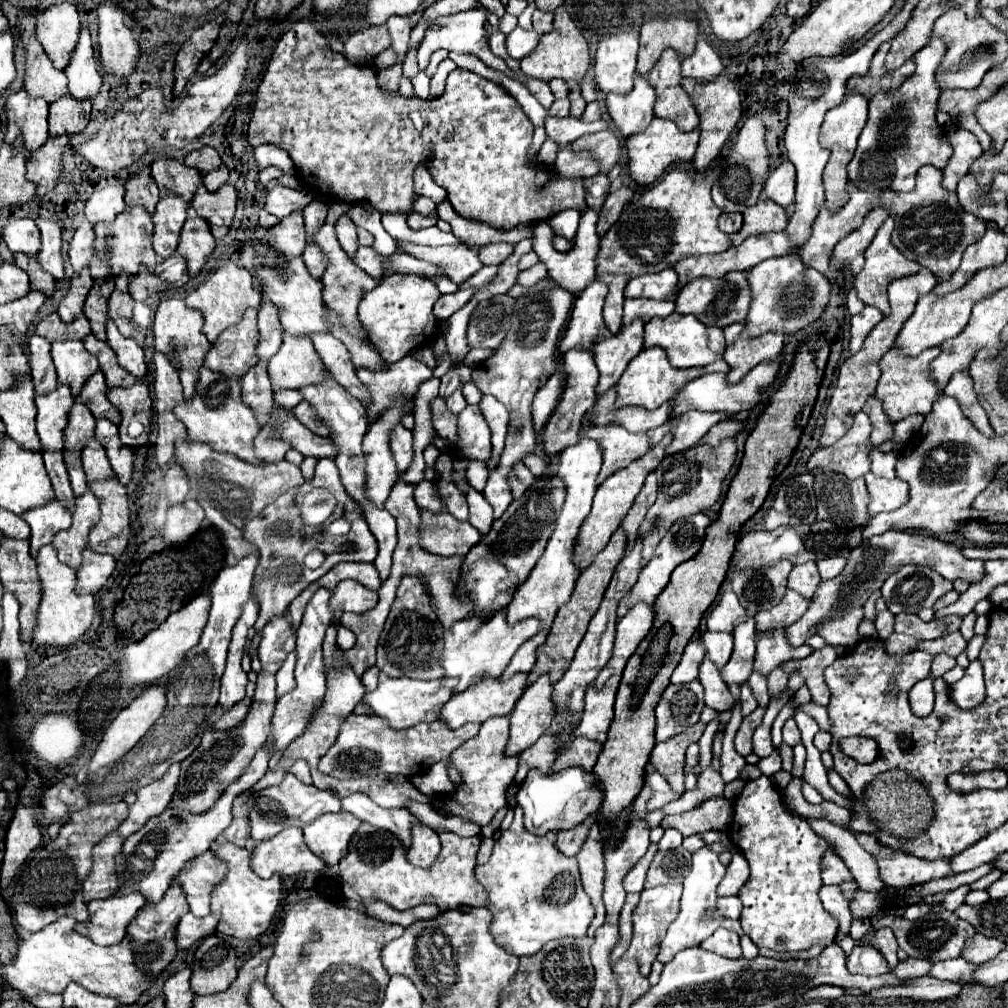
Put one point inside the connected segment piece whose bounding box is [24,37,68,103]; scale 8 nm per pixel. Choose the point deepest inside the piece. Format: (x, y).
(43, 80)

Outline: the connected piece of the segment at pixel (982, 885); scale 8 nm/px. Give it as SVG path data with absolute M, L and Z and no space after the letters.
M992 869L988 875L984 875L984 877L980 877L974 885L972 885L972 889L988 889L998 877L1002 875L1002 871L998 871L998 869Z

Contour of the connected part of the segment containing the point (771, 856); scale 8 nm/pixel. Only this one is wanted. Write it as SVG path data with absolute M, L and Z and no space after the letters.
M758 777L754 781L748 781L734 801L734 819L728 825L728 837L734 847L742 849L744 857L750 863L750 877L738 891L738 897L742 901L742 915L740 923L744 933L758 945L772 951L802 951L810 949L812 945L830 945L834 941L834 935L838 931L838 921L822 907L818 891L822 887L820 881L820 857L828 849L828 843L818 837L806 819L802 817L790 817L790 813L784 813L784 803L780 793L774 785L770 785L768 777Z

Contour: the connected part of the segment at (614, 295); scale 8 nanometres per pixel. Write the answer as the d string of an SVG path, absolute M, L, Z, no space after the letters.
M670 169L664 179L644 191L644 197L640 197L640 201L628 205L616 225L612 225L610 231L602 237L596 257L596 279L608 283L604 321L612 333L620 331L624 287L630 279L674 267L676 261L692 255L722 253L730 247L728 235L718 229L718 217L722 211L710 197L716 173L718 169L704 173Z

